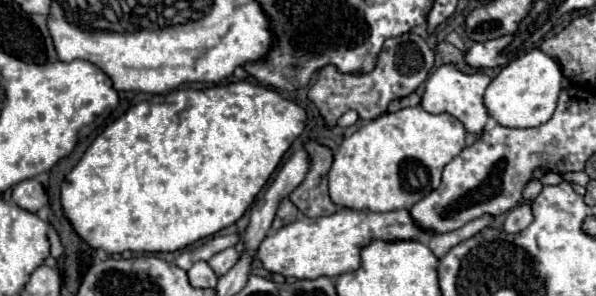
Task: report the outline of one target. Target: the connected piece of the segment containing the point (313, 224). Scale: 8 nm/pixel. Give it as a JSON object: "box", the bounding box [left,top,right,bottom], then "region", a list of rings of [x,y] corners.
{"box":[256,209,418,279],"region":[[[342,209],[330,217],[316,217],[302,221],[294,221],[284,225],[270,237],[266,237],[256,249],[256,259],[268,273],[278,273],[282,277],[296,279],[318,279],[318,277],[338,277],[342,273],[354,271],[360,265],[360,251],[372,239],[396,241],[396,239],[414,239],[418,229],[410,225],[410,213],[390,211],[390,213],[370,213],[370,211],[354,211]]]}

